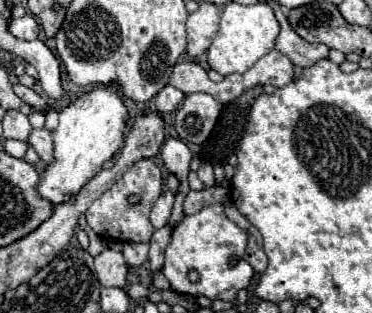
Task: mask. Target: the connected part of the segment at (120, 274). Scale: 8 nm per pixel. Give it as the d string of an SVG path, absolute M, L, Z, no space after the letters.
M111 248L103 250L97 258L95 258L95 270L97 270L97 278L103 286L111 288L125 288L127 286L127 264L123 260L121 252L115 252Z

